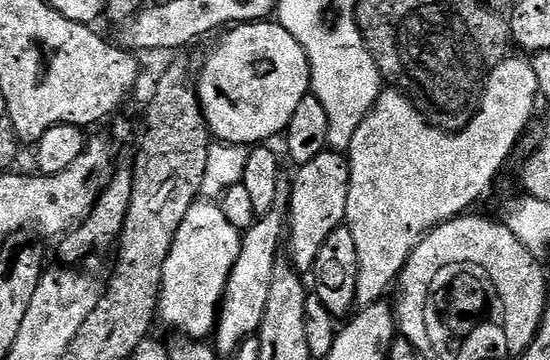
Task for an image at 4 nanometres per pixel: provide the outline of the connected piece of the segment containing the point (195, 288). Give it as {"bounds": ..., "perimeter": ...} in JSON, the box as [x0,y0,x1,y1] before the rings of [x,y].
{"bounds":[158,198,243,341],"perimeter":[[[202,198],[190,207],[184,222],[180,222],[180,230],[172,242],[172,250],[164,266],[162,297],[158,299],[158,316],[161,323],[163,320],[168,327],[178,331],[175,333],[191,340],[205,341],[213,333],[218,323],[218,309],[226,296],[228,280],[236,266],[236,260],[240,258],[242,238],[243,233],[231,222],[221,203]]]}

